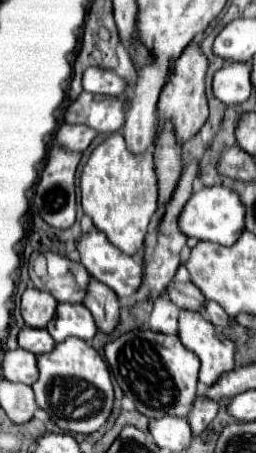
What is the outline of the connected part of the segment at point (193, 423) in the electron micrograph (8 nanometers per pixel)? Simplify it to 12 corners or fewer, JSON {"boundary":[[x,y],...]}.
{"boundary":[[196,397],[188,423],[198,437],[216,417],[218,403]]}

